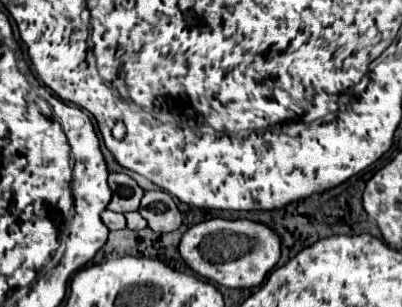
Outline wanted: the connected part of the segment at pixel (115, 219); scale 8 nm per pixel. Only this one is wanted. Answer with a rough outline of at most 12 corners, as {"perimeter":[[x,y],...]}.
{"perimeter":[[102,212],[102,222],[110,230],[126,228],[124,214]]}

